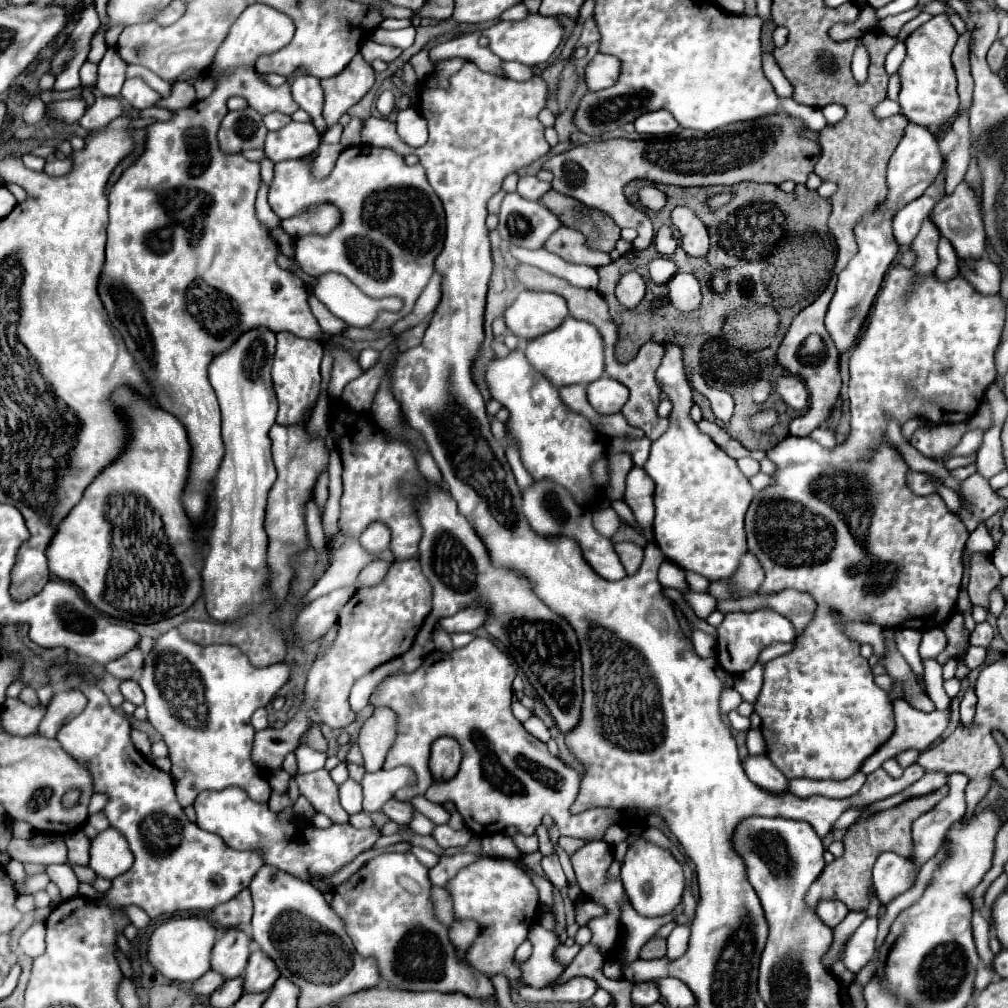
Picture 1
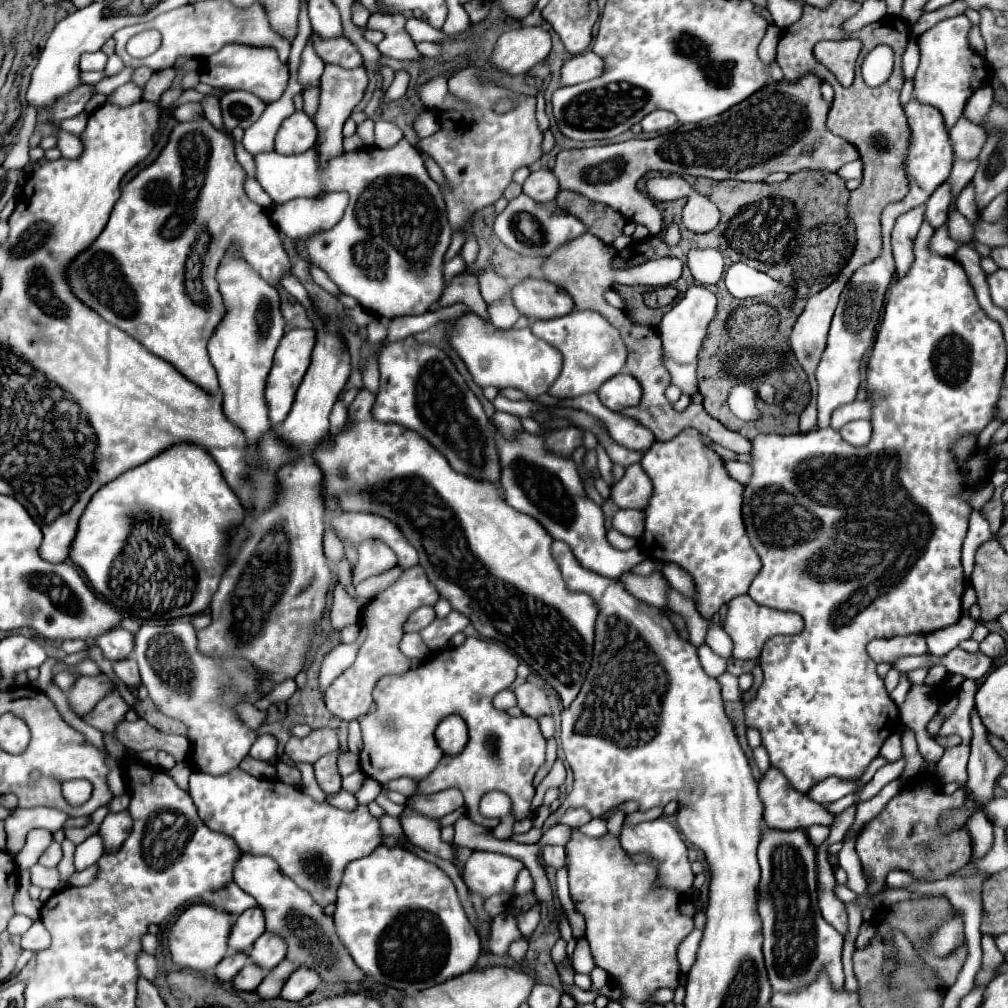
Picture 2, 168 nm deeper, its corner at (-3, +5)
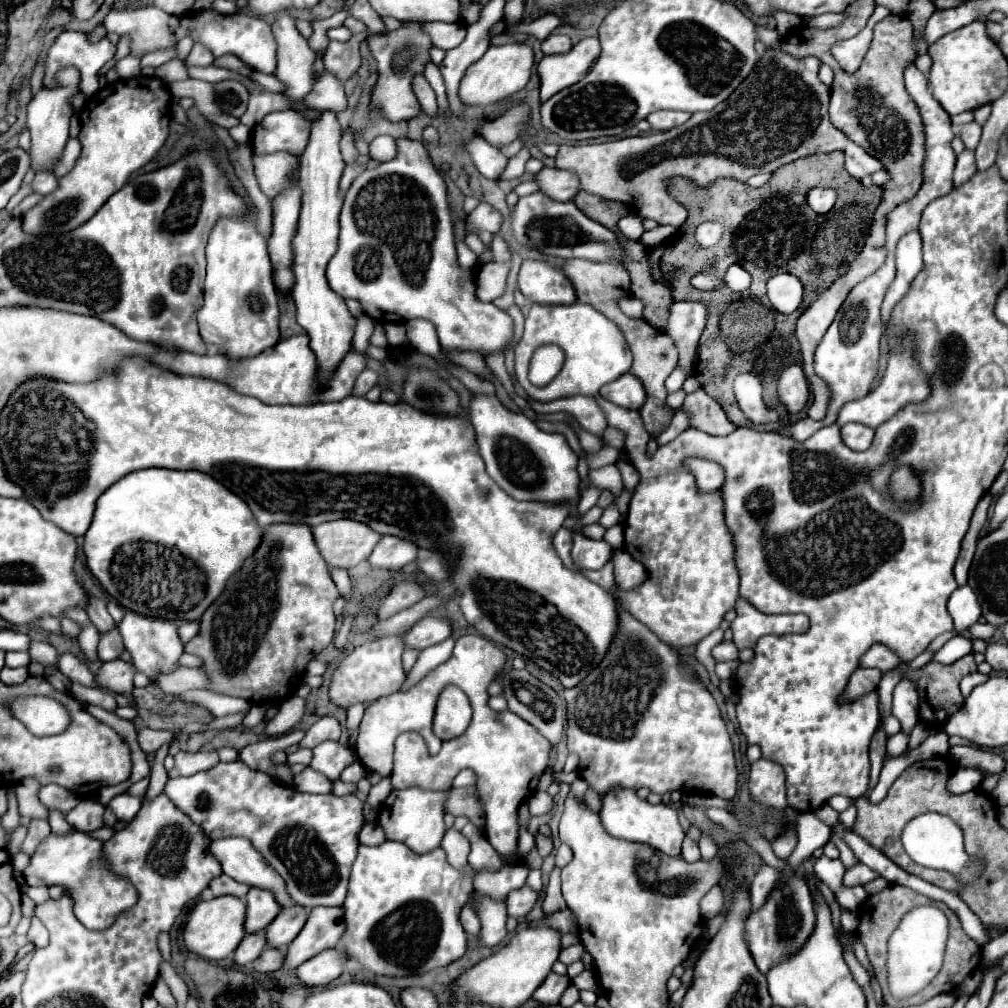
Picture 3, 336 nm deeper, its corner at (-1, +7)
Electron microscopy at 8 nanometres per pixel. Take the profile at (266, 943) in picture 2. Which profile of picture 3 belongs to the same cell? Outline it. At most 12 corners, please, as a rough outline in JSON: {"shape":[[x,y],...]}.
{"shape":[[293,906],[265,928],[267,946],[287,950],[309,908]]}

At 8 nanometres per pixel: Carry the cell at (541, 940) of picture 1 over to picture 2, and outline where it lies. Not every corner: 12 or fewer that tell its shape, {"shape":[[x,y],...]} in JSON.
{"shape":[[503,912],[491,922],[489,950],[507,954],[517,940],[517,920]]}

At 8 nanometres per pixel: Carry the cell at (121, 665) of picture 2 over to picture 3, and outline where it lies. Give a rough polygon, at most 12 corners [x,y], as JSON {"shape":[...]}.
{"shape":[[117,628],[101,634],[101,662],[121,658],[125,648]]}

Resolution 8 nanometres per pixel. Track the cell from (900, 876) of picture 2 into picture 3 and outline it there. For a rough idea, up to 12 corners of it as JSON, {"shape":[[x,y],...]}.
{"shape":[[866,865],[846,870],[843,884],[847,887],[865,885],[880,877]]}

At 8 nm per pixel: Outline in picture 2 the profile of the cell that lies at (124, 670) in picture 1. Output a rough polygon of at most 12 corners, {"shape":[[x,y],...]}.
{"shape":[[111,628],[95,638],[111,662],[133,650],[133,634]]}

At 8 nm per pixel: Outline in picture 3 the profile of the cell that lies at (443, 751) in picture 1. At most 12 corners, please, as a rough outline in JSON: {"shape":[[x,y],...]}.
{"shape":[[457,686],[437,700],[433,732],[441,740],[461,736],[471,706]]}

